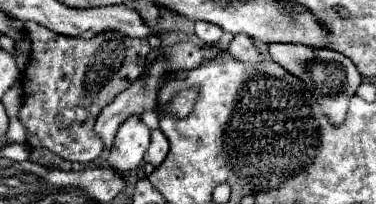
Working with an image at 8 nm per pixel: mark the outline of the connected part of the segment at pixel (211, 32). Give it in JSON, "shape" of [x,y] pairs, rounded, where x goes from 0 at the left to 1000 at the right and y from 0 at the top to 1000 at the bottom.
{"shape":[[[521,103],[521,181],[543,211],[580,201],[596,172],[596,152],[580,123],[553,123],[548,103]]]}

